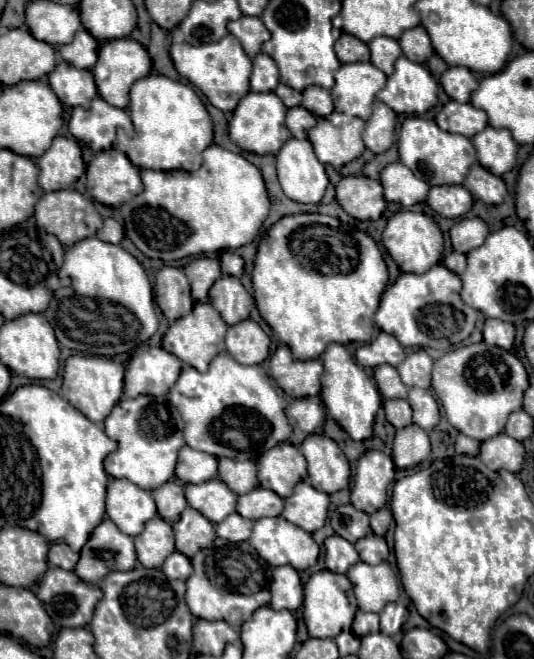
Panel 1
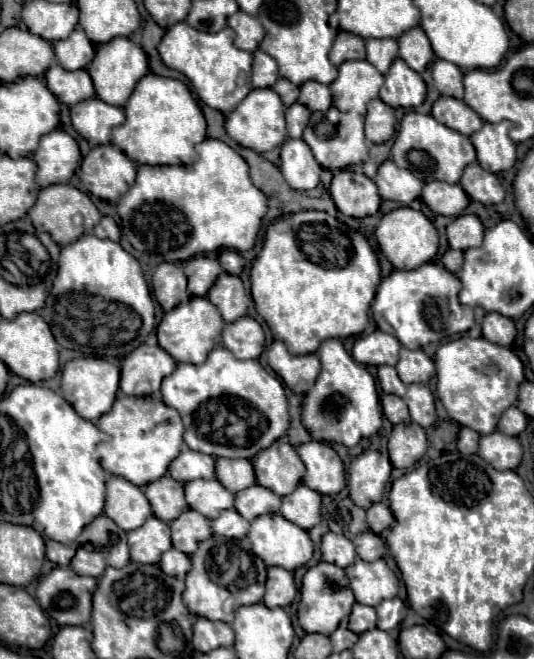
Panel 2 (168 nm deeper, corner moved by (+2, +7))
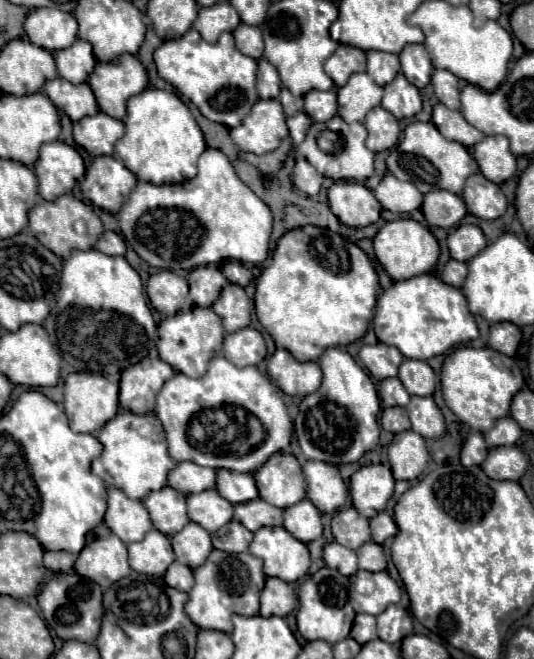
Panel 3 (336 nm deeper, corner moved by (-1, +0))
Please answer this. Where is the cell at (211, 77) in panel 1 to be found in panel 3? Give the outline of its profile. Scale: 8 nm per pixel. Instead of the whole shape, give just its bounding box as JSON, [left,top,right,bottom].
[153,29,259,127]

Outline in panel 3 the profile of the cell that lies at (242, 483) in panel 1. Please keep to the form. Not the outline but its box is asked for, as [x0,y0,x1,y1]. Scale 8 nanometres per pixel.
[217,469,259,505]

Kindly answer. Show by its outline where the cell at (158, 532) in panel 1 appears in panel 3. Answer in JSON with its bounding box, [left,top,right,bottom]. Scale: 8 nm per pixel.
[129,529,175,577]

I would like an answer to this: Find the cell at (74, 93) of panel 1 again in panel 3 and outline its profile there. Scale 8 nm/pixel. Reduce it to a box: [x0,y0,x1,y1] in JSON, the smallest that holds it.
[43,77,99,123]

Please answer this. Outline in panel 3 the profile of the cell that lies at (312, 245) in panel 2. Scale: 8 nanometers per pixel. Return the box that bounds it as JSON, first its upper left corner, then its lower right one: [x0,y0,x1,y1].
[255,225,377,361]

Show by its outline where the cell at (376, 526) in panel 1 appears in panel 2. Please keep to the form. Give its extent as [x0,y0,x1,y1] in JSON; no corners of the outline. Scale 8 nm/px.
[368,502,394,534]

